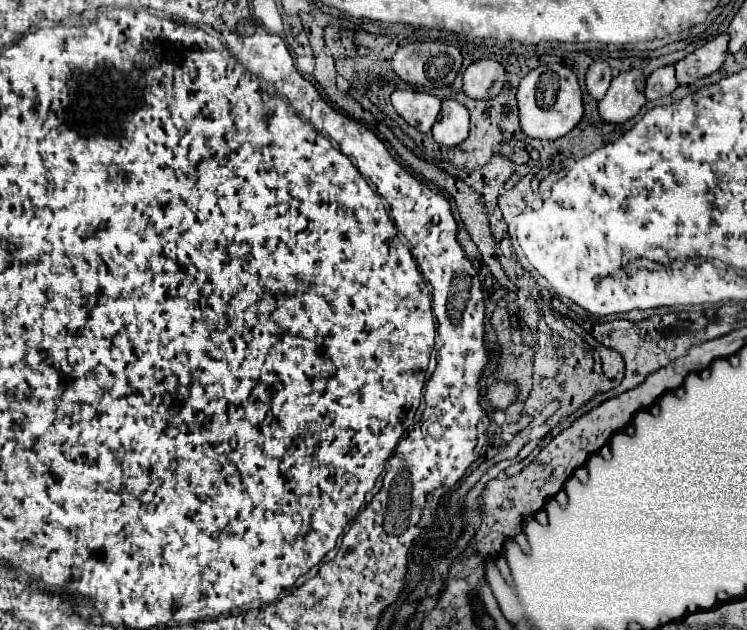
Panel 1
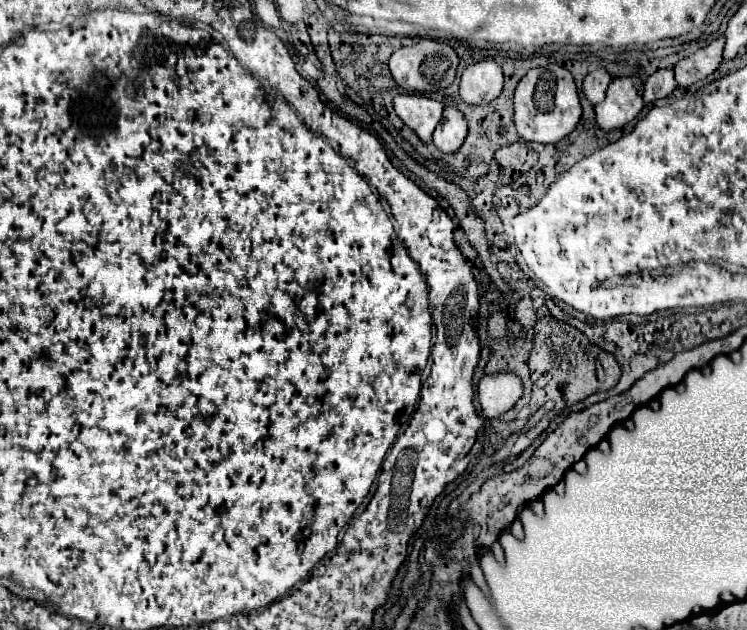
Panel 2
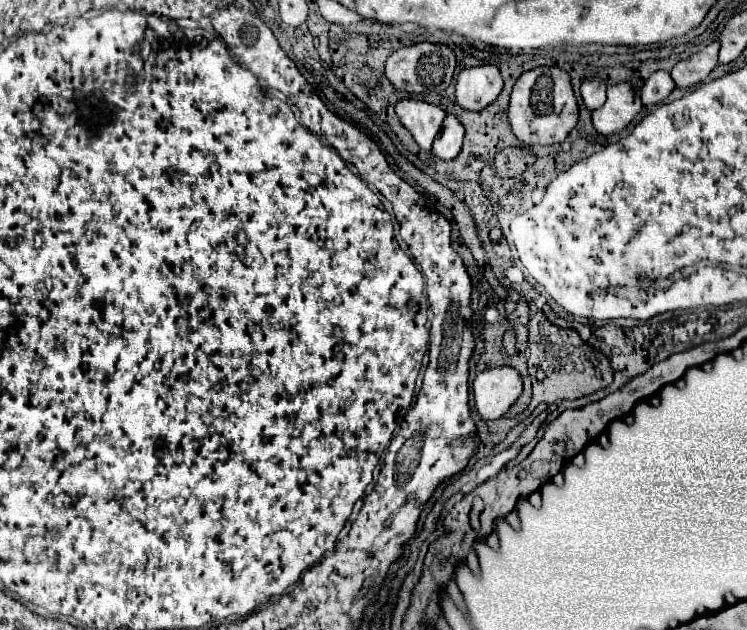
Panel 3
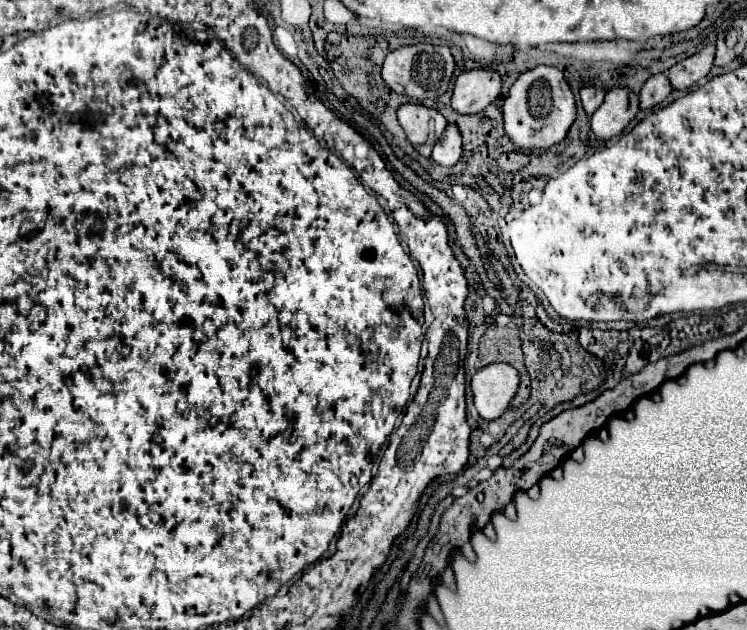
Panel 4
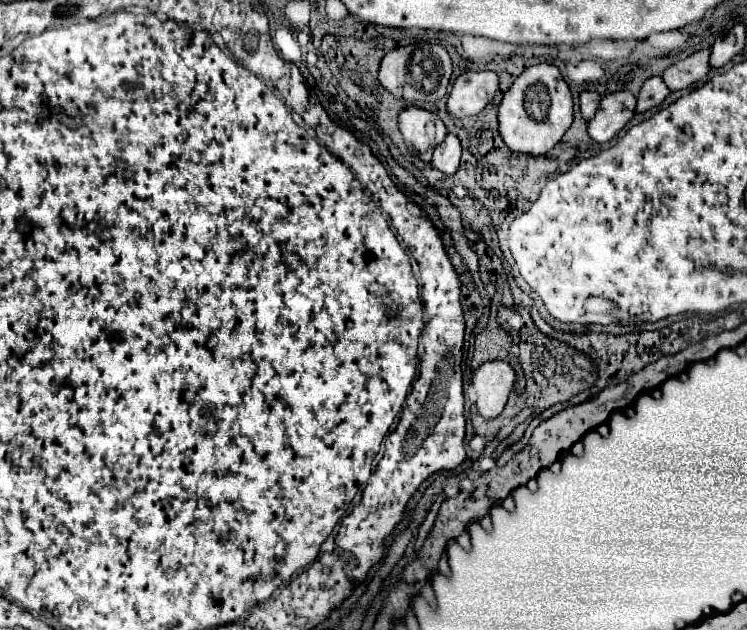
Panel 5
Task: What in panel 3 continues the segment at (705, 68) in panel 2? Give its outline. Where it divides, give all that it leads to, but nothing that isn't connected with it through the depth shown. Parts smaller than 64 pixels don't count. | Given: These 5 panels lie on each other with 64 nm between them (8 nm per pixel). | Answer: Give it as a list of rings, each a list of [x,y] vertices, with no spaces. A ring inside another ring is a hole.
[[[712,42],[710,46],[706,46],[704,50],[694,54],[692,58],[678,62],[670,70],[670,76],[676,82],[676,86],[678,88],[688,88],[688,86],[694,86],[694,84],[702,82],[718,62],[718,48],[720,48],[718,42]]]

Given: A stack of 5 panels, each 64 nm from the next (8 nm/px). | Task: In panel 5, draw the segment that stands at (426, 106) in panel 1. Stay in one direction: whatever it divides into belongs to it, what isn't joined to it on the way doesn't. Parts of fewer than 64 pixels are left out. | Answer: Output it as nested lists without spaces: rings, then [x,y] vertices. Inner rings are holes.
[[[408,106],[406,110],[400,112],[398,128],[404,136],[406,148],[410,152],[416,152],[418,158],[426,164],[430,164],[434,148],[448,134],[444,128],[444,122],[436,114],[416,106]]]

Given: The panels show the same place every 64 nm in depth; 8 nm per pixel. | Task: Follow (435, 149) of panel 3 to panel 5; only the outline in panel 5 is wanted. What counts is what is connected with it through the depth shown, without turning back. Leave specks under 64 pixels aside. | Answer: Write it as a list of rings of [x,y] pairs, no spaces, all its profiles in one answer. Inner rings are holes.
[[[448,134],[446,140],[436,148],[434,158],[432,158],[432,166],[436,170],[440,170],[444,176],[454,176],[454,172],[460,166],[460,154],[462,154],[460,140],[456,136]]]

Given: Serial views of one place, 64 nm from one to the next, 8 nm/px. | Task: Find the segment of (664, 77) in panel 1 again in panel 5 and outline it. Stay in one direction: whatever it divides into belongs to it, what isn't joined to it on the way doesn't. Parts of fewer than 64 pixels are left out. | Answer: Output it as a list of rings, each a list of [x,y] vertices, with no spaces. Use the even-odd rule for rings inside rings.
[[[660,76],[648,78],[648,80],[644,82],[644,86],[640,88],[636,112],[646,112],[646,110],[658,106],[666,96],[668,96],[668,88],[666,88],[664,80],[662,80]]]

